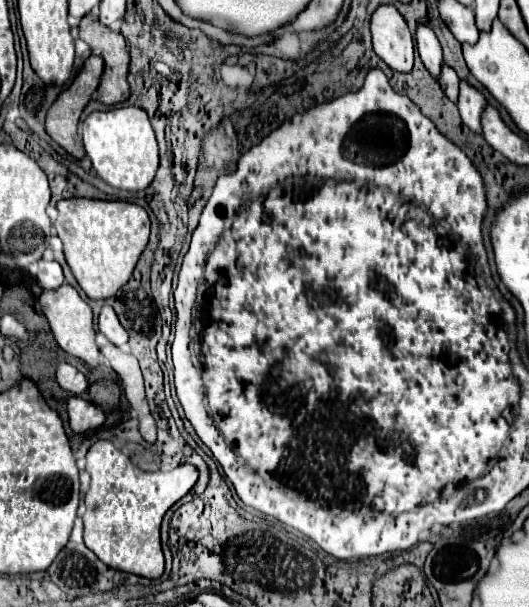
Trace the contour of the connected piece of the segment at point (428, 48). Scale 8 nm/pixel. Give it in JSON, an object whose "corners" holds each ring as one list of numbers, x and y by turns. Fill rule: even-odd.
{"corners":[[420,24,416,28,416,44,418,44,418,52,420,52,424,66,428,68,428,72,434,78,438,78,438,72,440,72,444,60,442,60,442,48,440,48,440,42,438,42,434,30,426,24]]}

